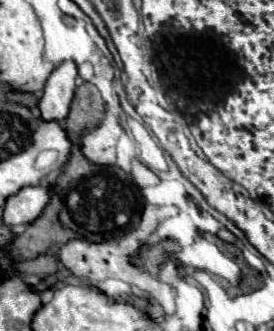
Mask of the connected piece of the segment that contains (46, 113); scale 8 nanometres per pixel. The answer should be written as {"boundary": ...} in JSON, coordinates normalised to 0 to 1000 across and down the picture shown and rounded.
{"boundary":[[[234,187],[204,205],[168,242],[153,296],[146,296],[146,350],[161,363],[234,363],[255,338],[255,308],[277,272],[285,211],[270,187]]]}

